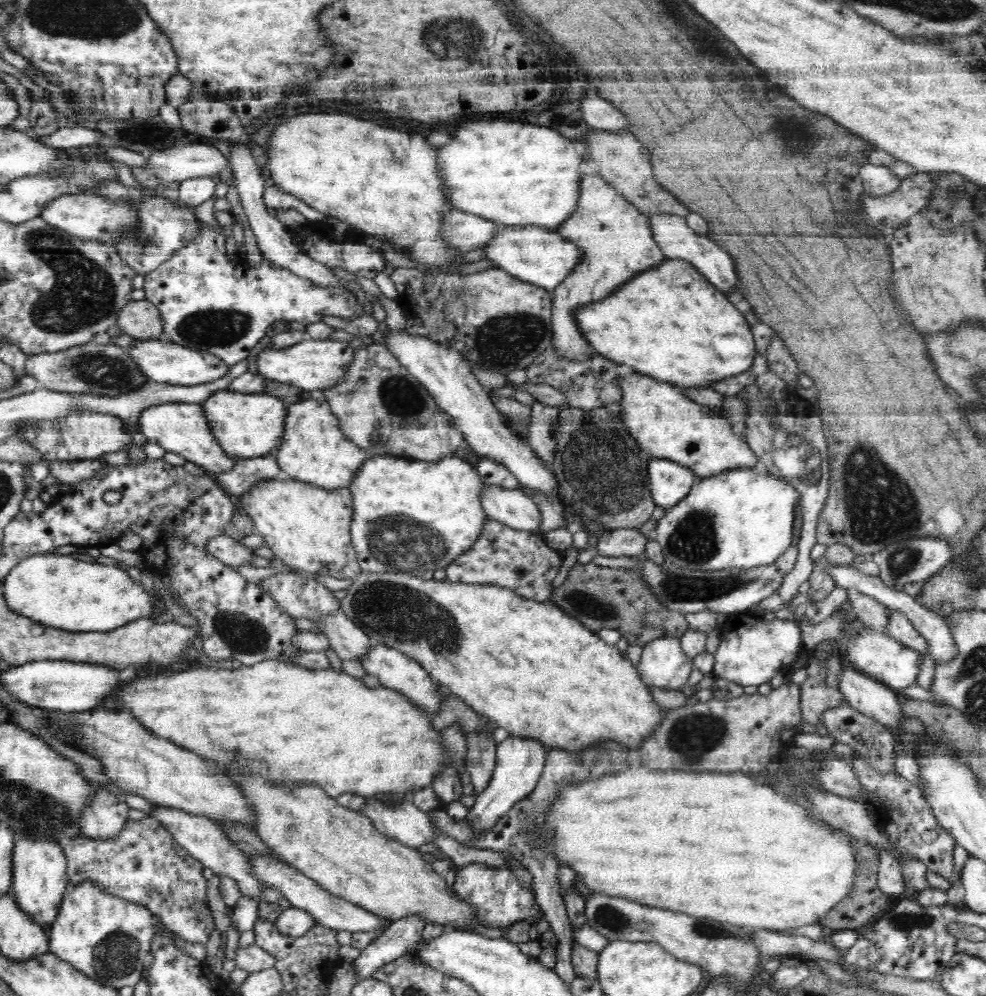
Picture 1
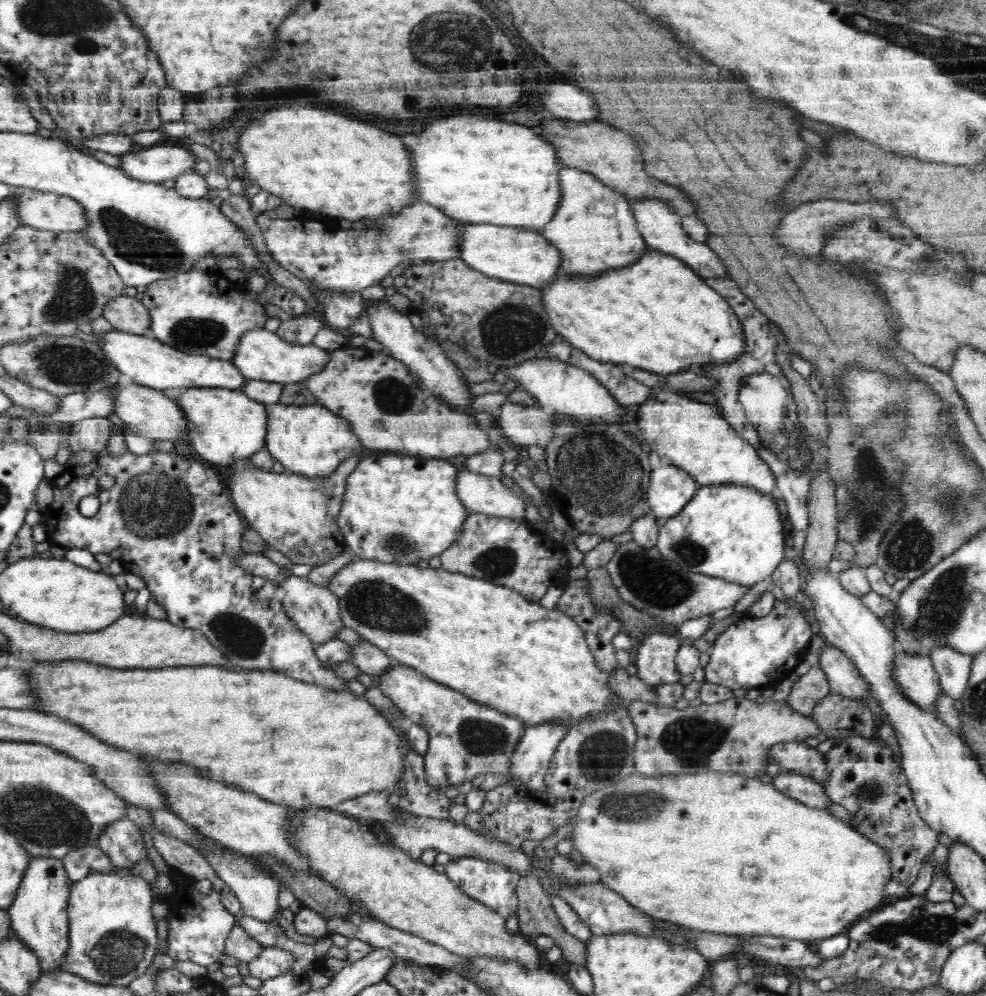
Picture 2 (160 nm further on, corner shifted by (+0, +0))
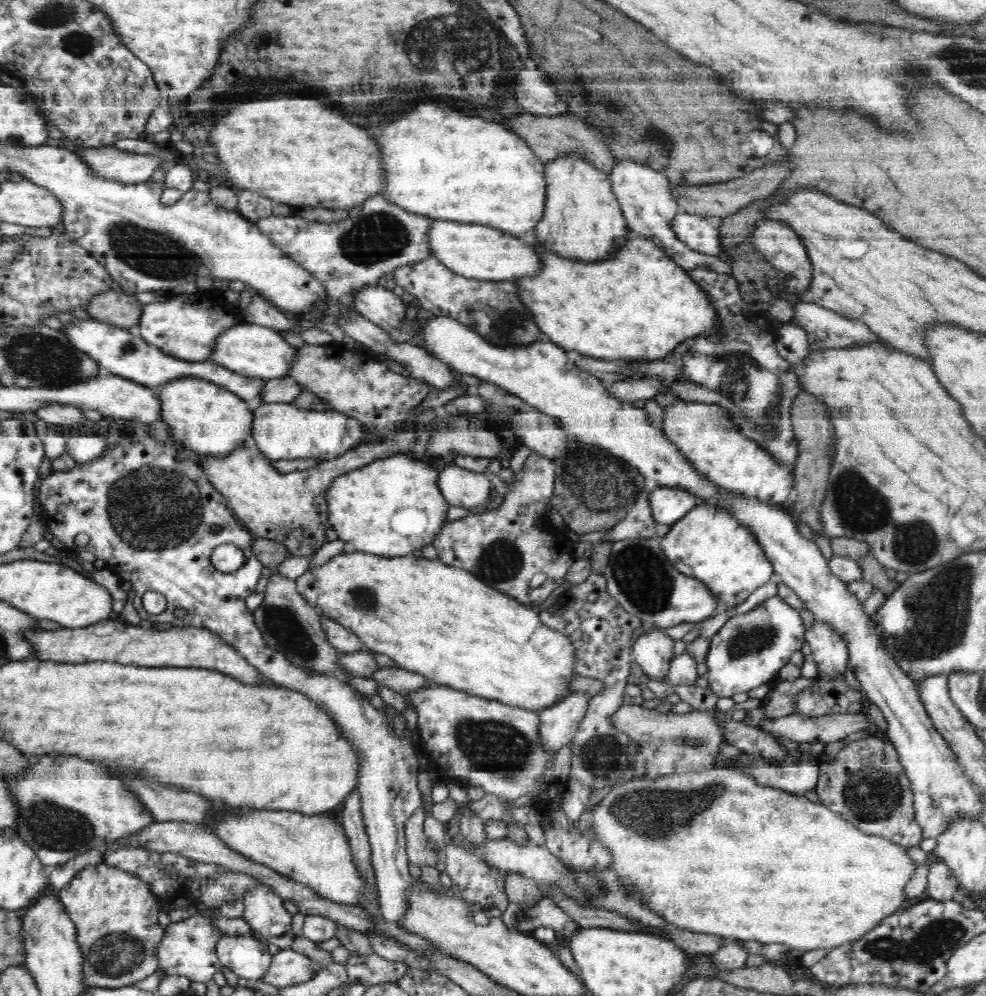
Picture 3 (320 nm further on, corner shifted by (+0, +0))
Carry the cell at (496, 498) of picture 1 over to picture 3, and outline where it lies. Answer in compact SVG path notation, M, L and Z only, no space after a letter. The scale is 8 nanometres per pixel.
M456 465L444 467L437 487L451 505L476 511L486 509L494 497L491 476Z

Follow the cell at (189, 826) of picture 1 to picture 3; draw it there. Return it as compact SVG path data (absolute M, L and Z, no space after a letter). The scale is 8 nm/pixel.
M260 884L244 892L243 919L258 931L258 938L280 949L290 949L295 935L292 932L292 915L286 911L283 898L266 885Z

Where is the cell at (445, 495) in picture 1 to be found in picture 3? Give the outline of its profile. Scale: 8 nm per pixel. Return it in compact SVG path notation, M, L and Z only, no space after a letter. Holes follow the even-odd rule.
M394 454L388 458L382 458L351 470L336 478L325 492L327 509L331 527L338 533L338 539L350 542L356 551L366 552L392 558L392 556L406 557L418 553L418 548L437 540L444 528L444 516L446 516L446 499L437 487L436 470L428 464L416 462L405 454ZM424 512L426 516L426 532L420 532L418 524L416 528L408 520L408 524L402 518L414 518L414 514Z

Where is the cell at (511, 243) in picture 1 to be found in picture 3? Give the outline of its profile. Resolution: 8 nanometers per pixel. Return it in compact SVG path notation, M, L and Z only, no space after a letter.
M435 219L428 232L431 256L446 268L466 278L486 281L510 281L520 276L532 276L540 270L538 252L530 244L522 244L514 235L476 223L461 223Z

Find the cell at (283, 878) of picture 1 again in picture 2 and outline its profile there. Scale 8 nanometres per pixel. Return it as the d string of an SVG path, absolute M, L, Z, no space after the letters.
M350 912L348 918L328 918L328 930L332 933L342 934L348 938L357 938L366 945L372 945L375 948L387 948L392 951L395 956L395 963L404 960L415 962L420 966L439 966L440 968L453 972L458 976L466 979L466 968L463 968L463 957L457 954L452 954L449 950L437 944L428 942L422 937L412 933L407 933L396 928L388 926L380 920L369 920L369 918L360 918L359 914Z

